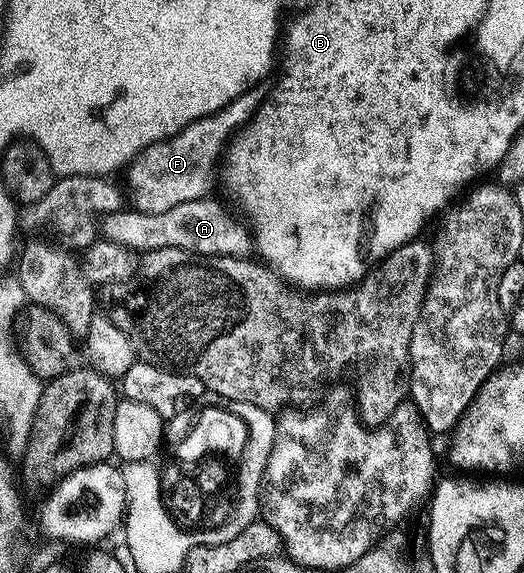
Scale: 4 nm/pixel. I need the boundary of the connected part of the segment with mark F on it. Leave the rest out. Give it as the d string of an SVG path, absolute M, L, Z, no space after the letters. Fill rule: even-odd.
M266 86L251 87L244 95L229 101L229 105L225 105L217 113L190 123L172 139L163 139L162 142L147 147L125 171L126 190L129 192L130 202L131 199L135 202L132 203L134 210L165 213L175 205L208 198L212 194L211 186L215 183L215 175L217 179L217 168L229 147L229 140L251 122L251 116L263 106L268 95Z

